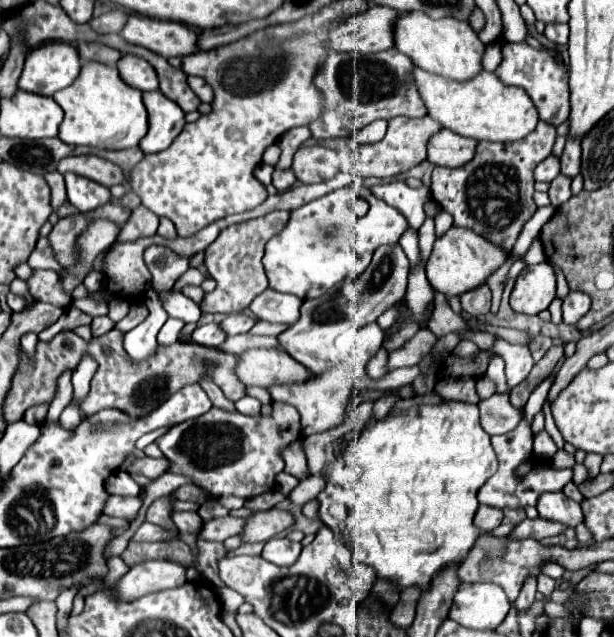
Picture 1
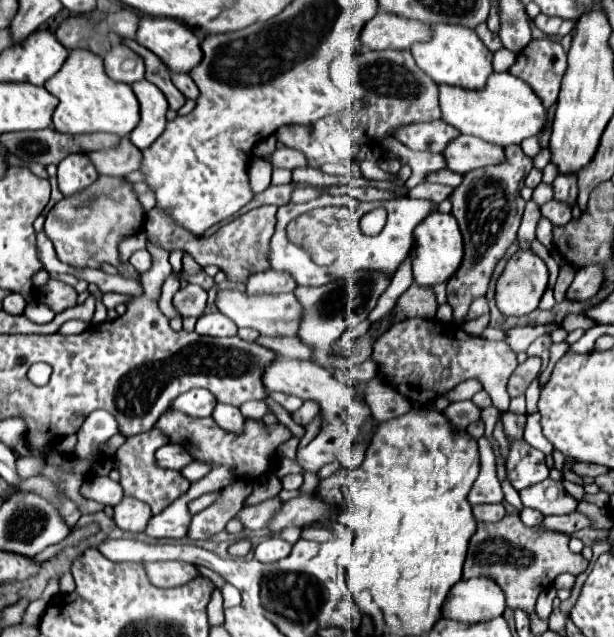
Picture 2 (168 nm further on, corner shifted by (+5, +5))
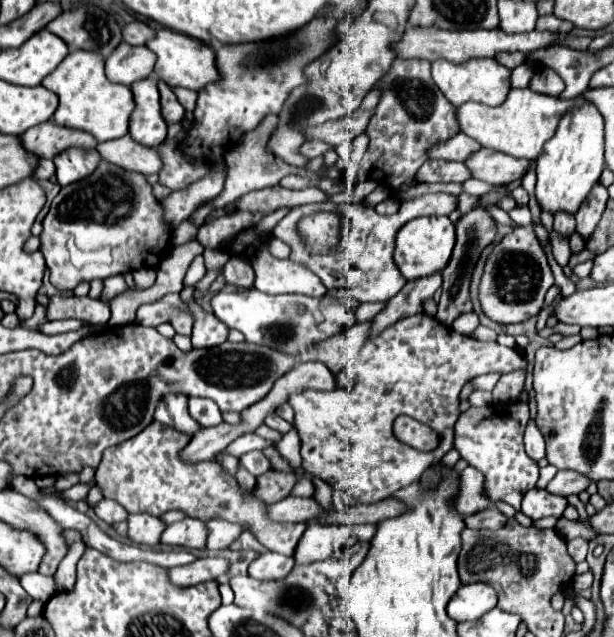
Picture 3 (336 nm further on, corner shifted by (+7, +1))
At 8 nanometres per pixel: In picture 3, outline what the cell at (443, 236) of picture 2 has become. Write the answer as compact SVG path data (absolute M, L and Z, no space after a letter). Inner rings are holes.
M418 217L406 223L396 233L394 241L394 263L398 265L400 273L412 281L442 271L454 249L454 233L454 223L448 217Z

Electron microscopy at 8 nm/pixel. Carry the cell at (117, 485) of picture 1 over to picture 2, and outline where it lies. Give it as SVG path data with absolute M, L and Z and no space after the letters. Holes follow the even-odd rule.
M104 475L88 479L88 483L84 485L84 495L88 495L88 499L96 499L98 503L114 507L124 497L124 491L118 481Z

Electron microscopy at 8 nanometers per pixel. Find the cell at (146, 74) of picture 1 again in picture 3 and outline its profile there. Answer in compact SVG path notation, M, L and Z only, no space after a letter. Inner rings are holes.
M122 41L106 59L106 77L114 83L132 85L134 81L140 81L152 75L154 61L156 61L156 55L150 49L132 47Z

